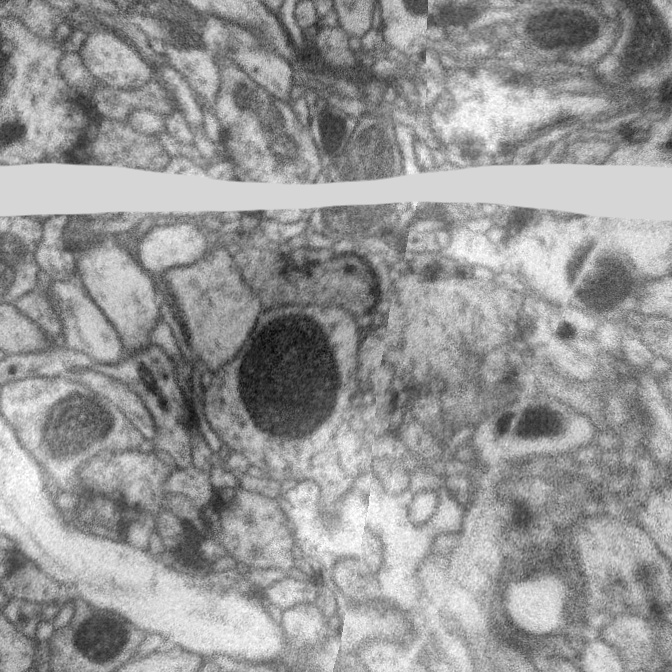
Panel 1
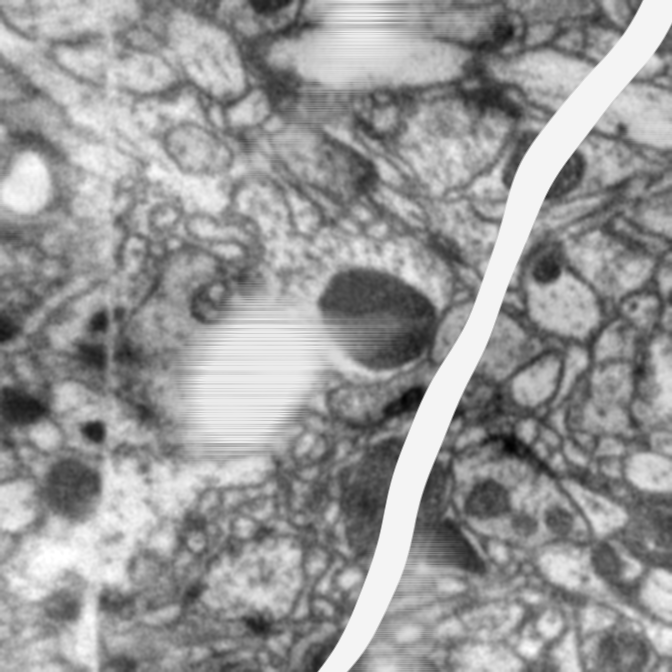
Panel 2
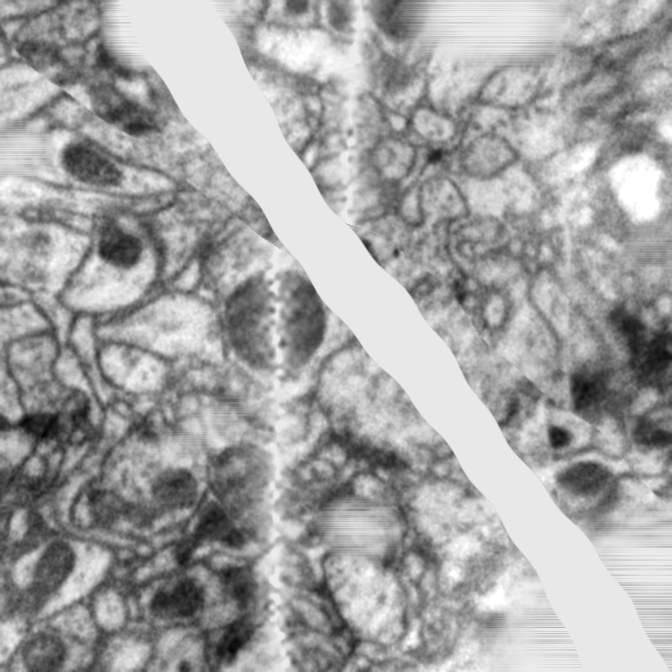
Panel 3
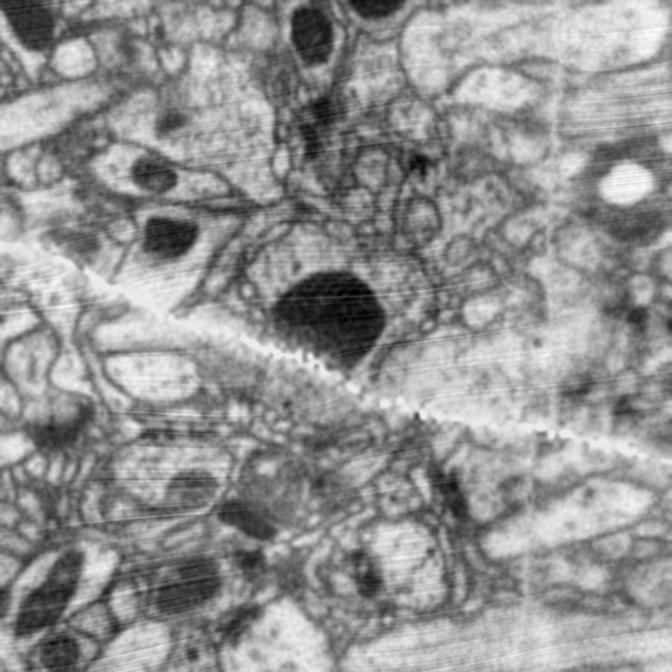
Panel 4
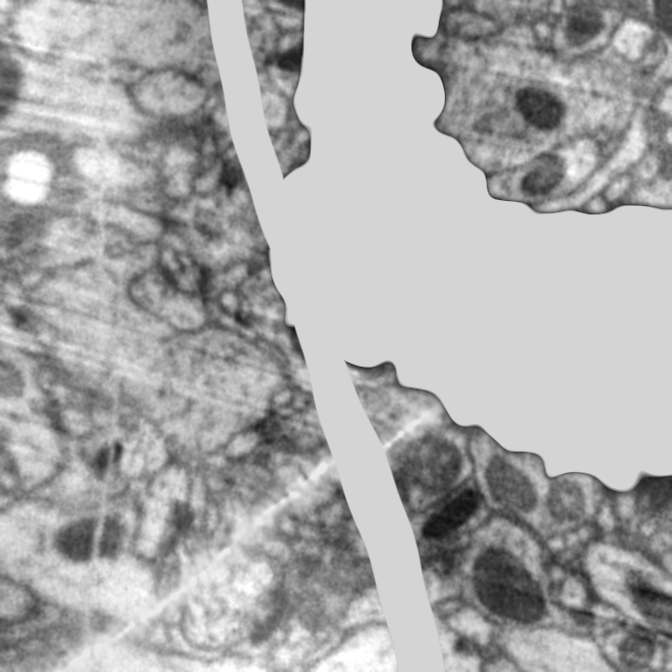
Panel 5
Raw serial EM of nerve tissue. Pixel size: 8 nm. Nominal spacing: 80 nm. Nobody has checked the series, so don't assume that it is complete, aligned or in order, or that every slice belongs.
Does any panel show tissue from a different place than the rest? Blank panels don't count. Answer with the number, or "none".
none

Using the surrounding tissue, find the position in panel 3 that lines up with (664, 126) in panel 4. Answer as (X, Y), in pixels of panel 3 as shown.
(661, 104)

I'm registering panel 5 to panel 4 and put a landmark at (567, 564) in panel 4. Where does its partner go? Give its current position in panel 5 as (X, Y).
(42, 616)

